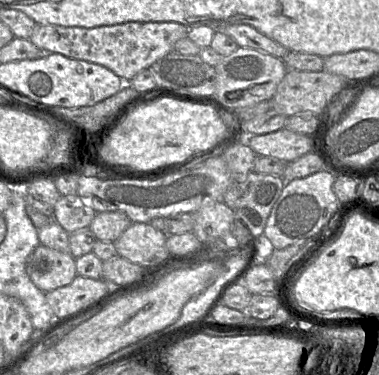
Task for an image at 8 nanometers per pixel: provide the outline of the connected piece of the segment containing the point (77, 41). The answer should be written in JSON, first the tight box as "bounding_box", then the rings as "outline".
{"bounding_box":[29,22,189,82],"outline":[[[125,22],[94,28],[36,25],[29,40],[45,53],[58,53],[69,58],[85,60],[105,66],[118,75],[124,82],[132,80],[139,72],[174,51],[175,43],[188,37],[189,28],[176,22]]]}

